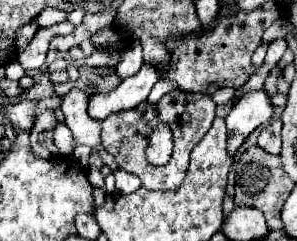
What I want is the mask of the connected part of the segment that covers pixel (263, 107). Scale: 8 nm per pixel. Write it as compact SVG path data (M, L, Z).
M263 88L253 90L253 92L245 92L225 118L227 134L229 134L227 152L233 156L235 150L245 142L245 138L255 128L259 128L261 124L271 120L273 112L275 112L275 108L269 100L269 94Z

